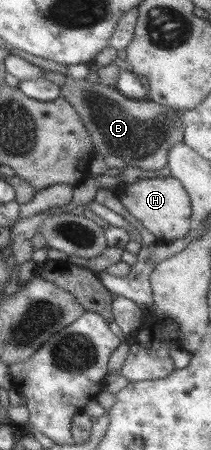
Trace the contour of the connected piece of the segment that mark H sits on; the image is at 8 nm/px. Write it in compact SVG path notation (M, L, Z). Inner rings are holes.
M171 175L168 177L138 179L132 183L121 184L117 199L123 208L141 222L156 238L156 242L166 242L183 238L191 229L191 210L187 192L182 184Z

